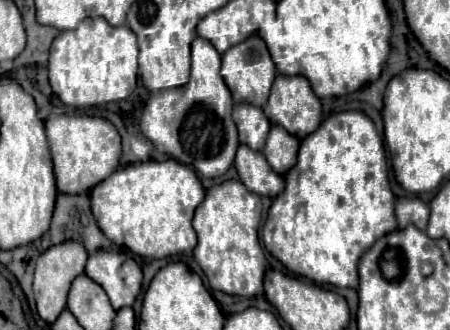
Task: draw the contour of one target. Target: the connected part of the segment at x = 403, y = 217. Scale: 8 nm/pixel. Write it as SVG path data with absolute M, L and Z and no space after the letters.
M398 198L396 200L396 218L398 218L398 228L406 228L408 224L414 224L420 230L426 230L428 218L430 218L430 208L424 204L420 198Z

